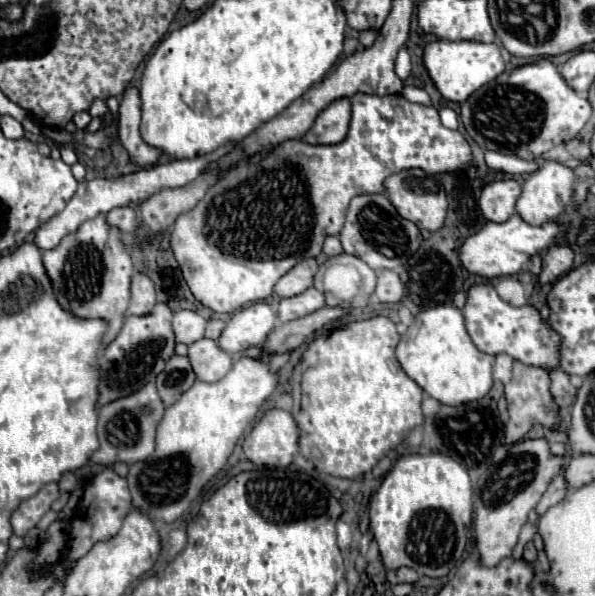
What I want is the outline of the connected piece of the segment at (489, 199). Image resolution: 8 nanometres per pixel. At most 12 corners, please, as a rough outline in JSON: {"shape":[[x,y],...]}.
{"shape":[[501,179],[483,187],[483,217],[503,223],[515,213],[521,185]]}

